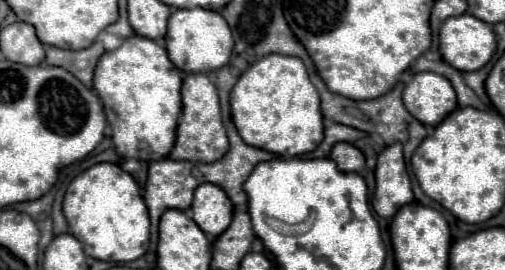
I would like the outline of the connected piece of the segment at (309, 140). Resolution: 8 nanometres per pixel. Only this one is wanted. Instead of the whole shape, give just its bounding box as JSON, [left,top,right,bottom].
[230,53,324,157]

